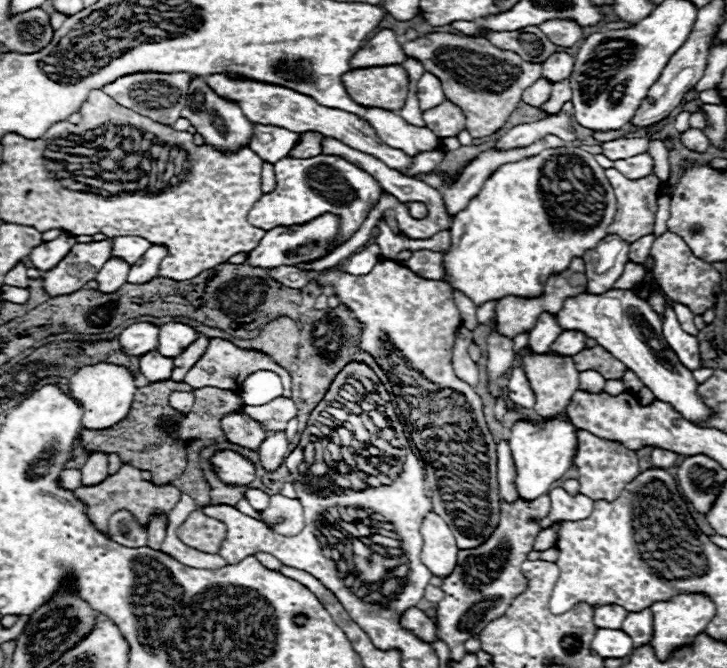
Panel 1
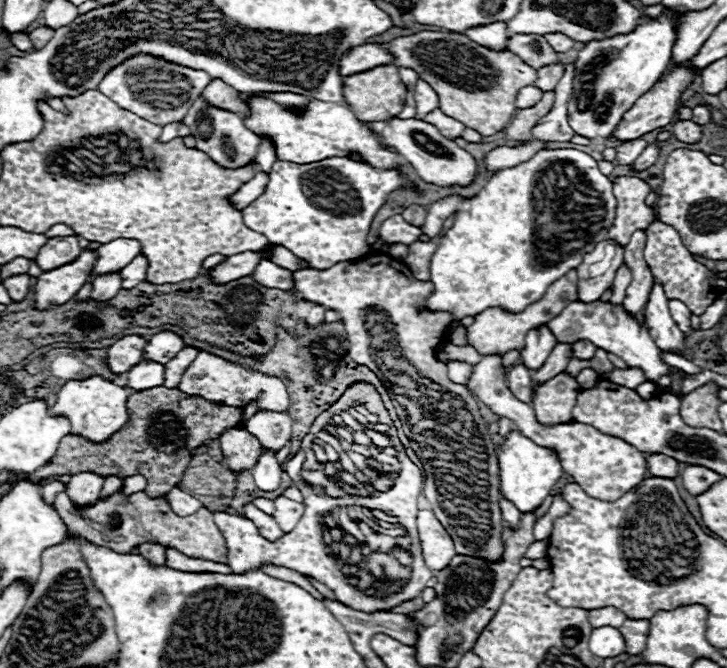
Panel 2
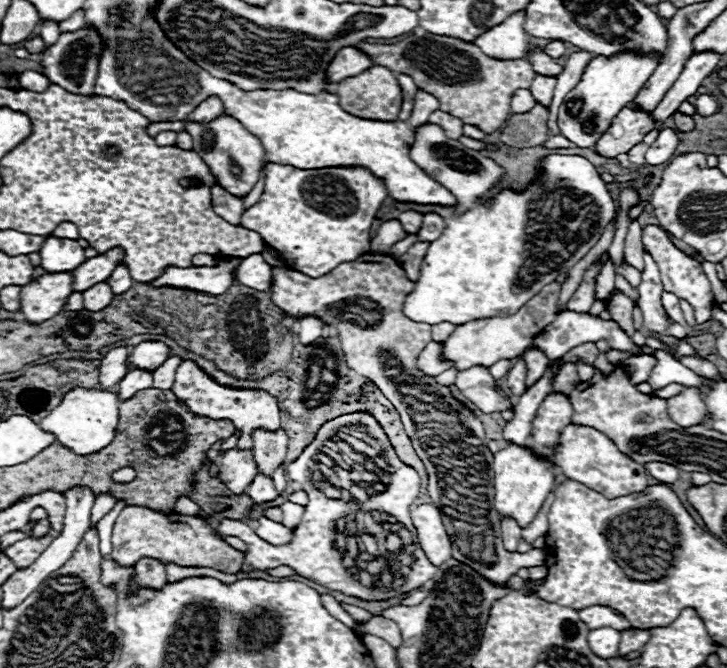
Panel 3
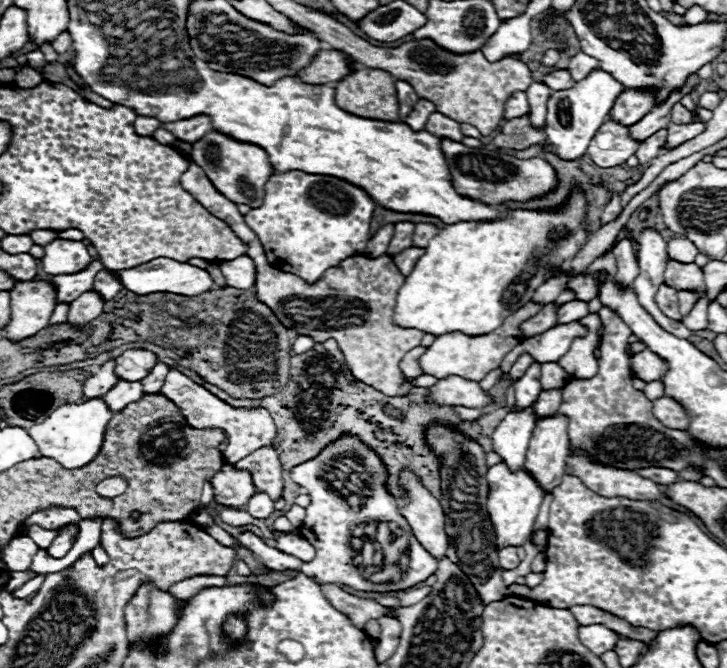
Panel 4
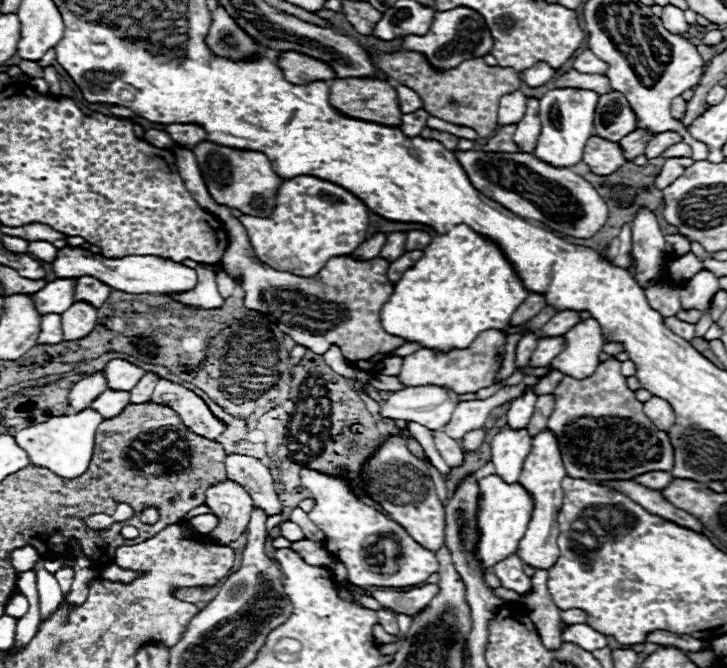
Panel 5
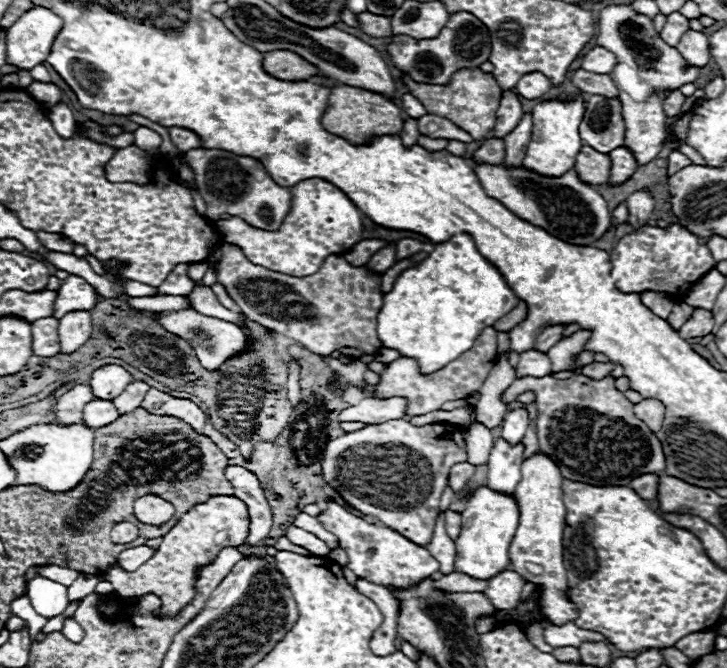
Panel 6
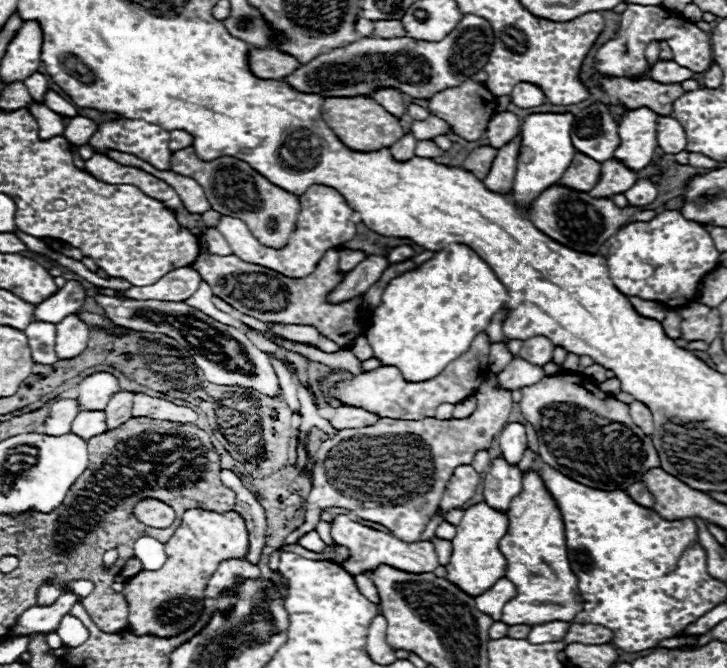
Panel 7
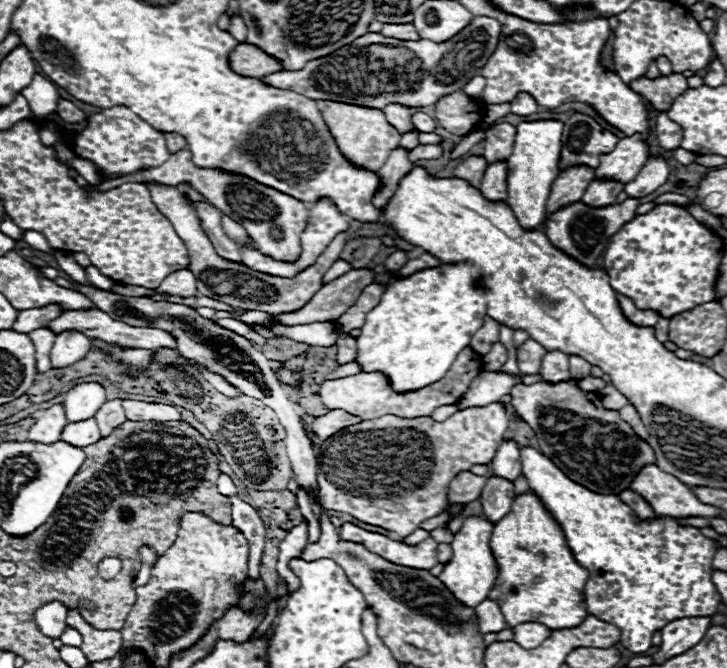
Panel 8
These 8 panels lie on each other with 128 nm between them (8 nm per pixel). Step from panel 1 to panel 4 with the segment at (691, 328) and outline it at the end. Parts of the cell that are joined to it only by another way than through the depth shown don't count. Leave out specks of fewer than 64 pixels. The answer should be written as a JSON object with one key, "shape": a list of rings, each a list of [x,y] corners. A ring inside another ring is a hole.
{"shape":[[[666,284],[656,292],[656,304],[658,304],[658,308],[666,314],[666,316],[670,316],[670,318],[674,318],[674,320],[682,320],[682,314],[678,312],[678,290],[674,290],[674,288],[668,288]]]}

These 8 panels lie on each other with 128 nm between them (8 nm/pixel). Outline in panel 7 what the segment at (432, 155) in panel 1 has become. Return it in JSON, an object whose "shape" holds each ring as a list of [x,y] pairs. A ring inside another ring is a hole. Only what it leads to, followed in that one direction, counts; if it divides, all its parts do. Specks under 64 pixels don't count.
{"shape":[[[310,186],[306,190],[306,194],[298,196],[302,208],[298,214],[298,226],[290,236],[290,244],[286,244],[286,248],[276,250],[276,248],[266,248],[262,246],[252,232],[248,230],[248,226],[238,220],[238,218],[230,218],[230,216],[222,216],[218,220],[218,230],[222,232],[222,236],[226,238],[226,242],[230,244],[232,252],[250,264],[258,264],[264,268],[270,268],[274,272],[280,272],[288,278],[302,278],[308,276],[310,272],[314,272],[314,268],[318,266],[320,258],[324,256],[324,252],[328,248],[334,246],[342,246],[344,242],[352,240],[356,234],[356,226],[352,222],[352,208],[346,204],[346,200],[332,188],[328,186]]]}

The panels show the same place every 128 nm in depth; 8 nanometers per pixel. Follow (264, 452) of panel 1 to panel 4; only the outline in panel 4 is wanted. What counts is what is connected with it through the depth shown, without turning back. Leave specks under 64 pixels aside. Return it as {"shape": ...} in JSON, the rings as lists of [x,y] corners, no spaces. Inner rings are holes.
{"shape":[[[256,492],[252,496],[252,500],[246,504],[246,512],[252,516],[252,518],[258,518],[258,520],[266,520],[272,512],[274,512],[274,502],[262,494],[262,492]]]}

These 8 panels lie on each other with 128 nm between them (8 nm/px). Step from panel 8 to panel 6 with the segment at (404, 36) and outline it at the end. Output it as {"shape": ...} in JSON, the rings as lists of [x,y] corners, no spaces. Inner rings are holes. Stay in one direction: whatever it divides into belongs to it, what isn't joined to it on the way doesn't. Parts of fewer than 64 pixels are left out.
{"shape":[[[364,12],[364,14],[358,16],[358,20],[360,20],[362,32],[366,32],[368,36],[374,36],[374,38],[394,36],[394,32],[392,32],[392,28],[390,28],[390,18],[372,16],[370,12]]]}

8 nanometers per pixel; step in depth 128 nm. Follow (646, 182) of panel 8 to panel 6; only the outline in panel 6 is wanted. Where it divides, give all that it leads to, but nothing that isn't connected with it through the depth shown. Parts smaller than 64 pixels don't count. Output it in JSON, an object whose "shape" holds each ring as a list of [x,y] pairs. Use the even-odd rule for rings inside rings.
{"shape":[[[638,190],[638,192],[628,196],[626,204],[628,204],[630,224],[632,224],[632,228],[638,228],[638,226],[644,226],[646,220],[650,220],[656,200],[646,190]]]}

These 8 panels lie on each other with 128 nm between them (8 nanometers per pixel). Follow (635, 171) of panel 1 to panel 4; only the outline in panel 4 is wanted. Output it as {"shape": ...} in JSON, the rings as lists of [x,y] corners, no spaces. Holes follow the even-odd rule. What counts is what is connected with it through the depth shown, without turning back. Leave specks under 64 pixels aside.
{"shape":[[[690,122],[690,124],[670,124],[668,126],[668,148],[676,148],[678,144],[696,138],[706,128],[704,122]]]}

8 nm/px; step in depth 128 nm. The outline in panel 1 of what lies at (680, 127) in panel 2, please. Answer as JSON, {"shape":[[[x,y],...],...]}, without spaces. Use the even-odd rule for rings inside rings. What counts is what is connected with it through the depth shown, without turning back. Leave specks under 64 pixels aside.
{"shape":[[[688,128],[686,132],[680,134],[680,142],[690,148],[690,150],[696,150],[696,152],[704,152],[708,148],[708,138],[704,136],[702,130],[698,128]]]}

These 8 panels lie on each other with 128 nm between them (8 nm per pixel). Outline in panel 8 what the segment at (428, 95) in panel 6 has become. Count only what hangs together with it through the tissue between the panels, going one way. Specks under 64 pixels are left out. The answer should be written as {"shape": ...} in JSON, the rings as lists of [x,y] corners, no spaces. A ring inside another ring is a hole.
{"shape":[[[462,90],[450,96],[442,96],[442,100],[436,104],[438,124],[456,136],[466,136],[474,124],[482,120],[482,114],[484,108],[474,104]]]}

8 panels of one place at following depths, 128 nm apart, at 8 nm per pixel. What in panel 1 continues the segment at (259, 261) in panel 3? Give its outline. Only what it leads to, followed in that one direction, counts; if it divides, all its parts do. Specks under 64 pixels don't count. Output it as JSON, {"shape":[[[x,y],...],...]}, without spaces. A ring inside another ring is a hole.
{"shape":[[[276,266],[270,268],[270,278],[288,286],[288,288],[304,288],[310,282],[310,274],[296,266]]]}

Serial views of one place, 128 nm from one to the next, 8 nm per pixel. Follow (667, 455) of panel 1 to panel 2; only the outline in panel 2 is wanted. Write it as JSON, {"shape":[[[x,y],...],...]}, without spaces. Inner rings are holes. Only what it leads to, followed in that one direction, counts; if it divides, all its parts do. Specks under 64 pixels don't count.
{"shape":[[[652,454],[646,458],[648,470],[652,476],[656,478],[676,478],[680,464],[676,460],[670,460],[670,456],[662,456],[662,454]]]}

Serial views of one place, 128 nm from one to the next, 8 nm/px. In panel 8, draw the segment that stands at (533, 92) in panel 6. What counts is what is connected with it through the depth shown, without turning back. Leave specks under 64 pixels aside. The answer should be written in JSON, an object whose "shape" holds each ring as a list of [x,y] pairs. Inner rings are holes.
{"shape":[[[520,92],[512,102],[510,102],[510,112],[516,116],[528,116],[534,114],[538,110],[538,104],[534,102],[534,98],[526,92]]]}

